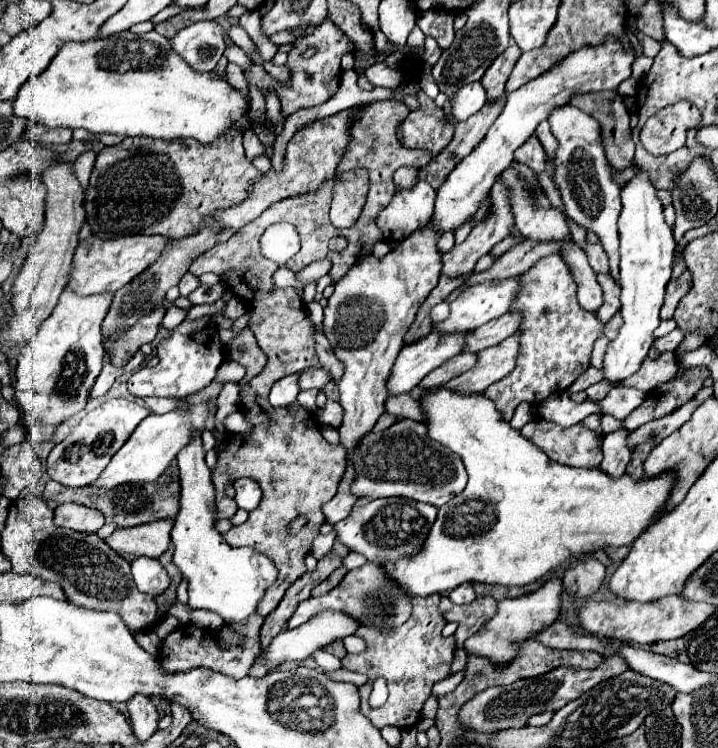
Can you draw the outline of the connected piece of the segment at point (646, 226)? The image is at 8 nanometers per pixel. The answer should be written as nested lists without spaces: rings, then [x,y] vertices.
[[[632,164],[636,172],[632,180],[622,186],[622,212],[618,218],[618,234],[620,234],[620,278],[618,284],[622,288],[622,308],[620,314],[624,324],[616,340],[610,342],[604,356],[604,378],[612,384],[632,376],[638,372],[642,360],[646,358],[652,342],[654,330],[660,324],[660,306],[664,302],[664,288],[672,276],[672,258],[674,258],[674,236],[672,228],[664,222],[662,204],[656,196],[654,184],[650,184],[650,174],[644,168]]]

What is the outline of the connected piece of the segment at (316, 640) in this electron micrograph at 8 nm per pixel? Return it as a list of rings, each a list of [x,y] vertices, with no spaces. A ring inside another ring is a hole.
[[[322,612],[322,614],[314,616],[312,620],[308,620],[306,624],[302,624],[302,626],[298,626],[298,628],[294,628],[294,630],[284,630],[284,632],[280,632],[280,634],[272,640],[270,648],[262,654],[262,656],[264,656],[264,662],[262,662],[262,664],[254,664],[254,666],[250,668],[250,676],[262,678],[264,674],[268,674],[270,668],[274,668],[274,666],[278,666],[278,664],[282,664],[282,662],[288,662],[288,660],[304,660],[304,658],[308,658],[316,648],[322,648],[322,646],[330,644],[334,638],[344,638],[344,636],[354,634],[358,626],[360,626],[360,624],[358,624],[354,618],[350,618],[350,616],[342,614],[342,612]]]

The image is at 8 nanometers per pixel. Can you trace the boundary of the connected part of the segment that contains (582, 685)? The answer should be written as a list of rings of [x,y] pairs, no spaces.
[[[608,656],[604,664],[600,664],[596,670],[572,670],[572,668],[556,668],[548,674],[536,676],[536,678],[526,678],[518,680],[510,686],[494,686],[486,688],[480,694],[476,694],[470,702],[464,704],[462,712],[458,714],[458,720],[472,730],[478,732],[496,732],[496,730],[506,730],[506,728],[522,728],[526,726],[528,718],[546,710],[560,710],[566,706],[570,700],[576,700],[582,696],[586,690],[592,686],[600,684],[602,680],[608,680],[612,676],[618,676],[624,672],[628,666],[624,664],[622,658],[618,656]]]

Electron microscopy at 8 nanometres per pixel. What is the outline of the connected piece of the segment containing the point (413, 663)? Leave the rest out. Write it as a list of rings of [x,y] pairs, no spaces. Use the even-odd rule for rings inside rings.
[[[426,596],[426,598],[414,598],[414,616],[406,624],[402,624],[398,630],[392,632],[378,632],[376,628],[366,628],[366,634],[362,630],[362,638],[366,640],[366,650],[362,654],[346,654],[342,658],[342,666],[352,672],[362,672],[368,676],[368,682],[360,686],[362,692],[362,714],[370,718],[370,722],[376,728],[384,726],[398,726],[398,728],[410,728],[416,726],[420,720],[420,710],[424,700],[430,696],[432,686],[444,678],[450,676],[450,664],[454,660],[456,642],[454,638],[444,638],[440,632],[446,624],[442,614],[438,612],[440,596]],[[376,678],[386,678],[388,682],[388,702],[382,708],[370,708],[368,706],[368,694],[372,690],[372,684]]]

